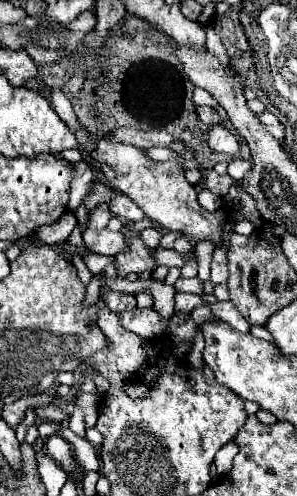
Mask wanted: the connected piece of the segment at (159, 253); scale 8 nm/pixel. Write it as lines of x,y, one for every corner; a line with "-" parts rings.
153,250
153,254
155,254
155,262
157,262
157,266
161,266
161,264
165,264
165,266
177,266
177,268
181,268
185,262
187,262
187,258
183,256
183,254
179,254
179,252
175,252
175,250

